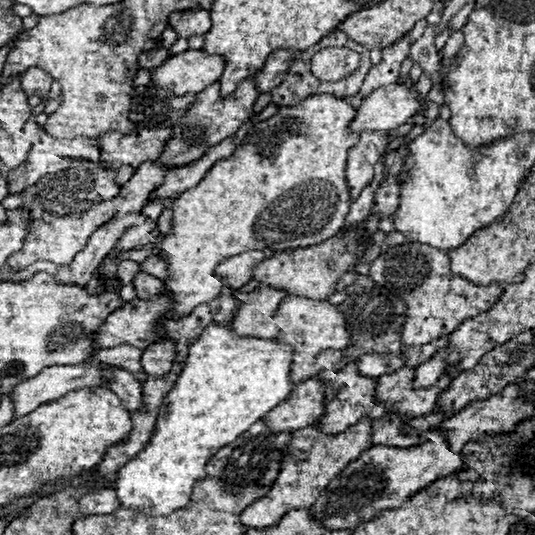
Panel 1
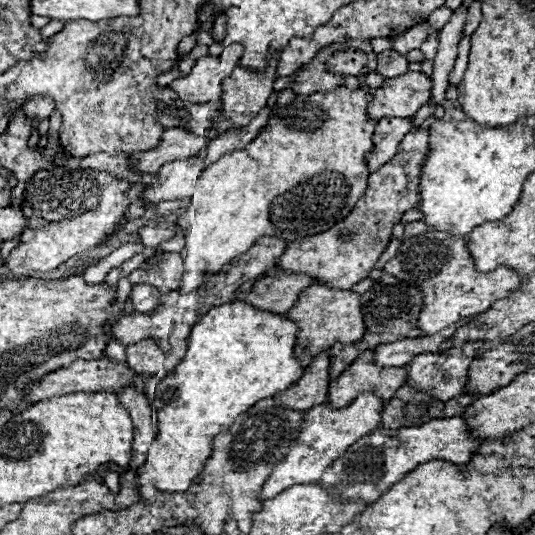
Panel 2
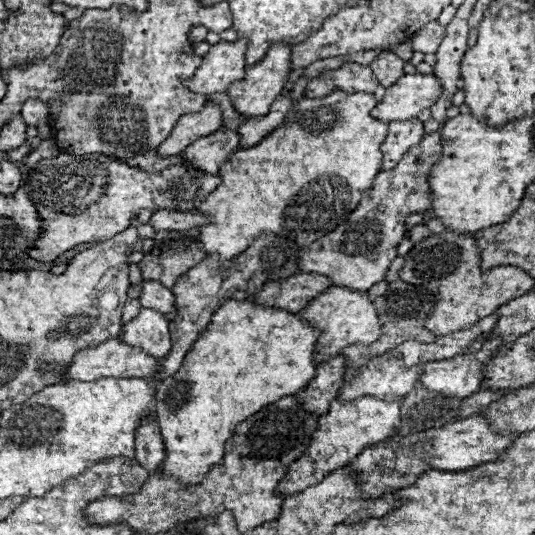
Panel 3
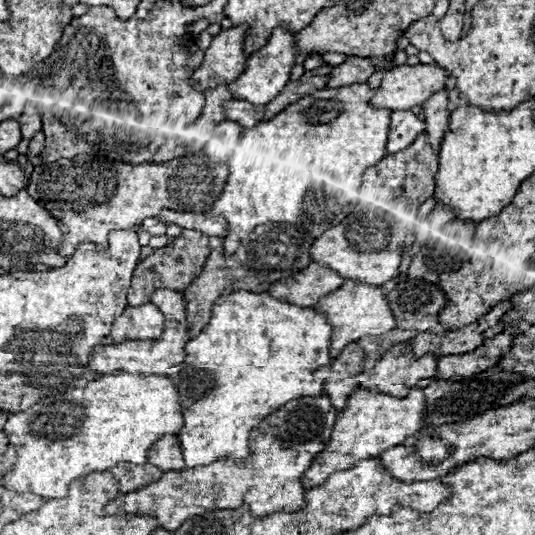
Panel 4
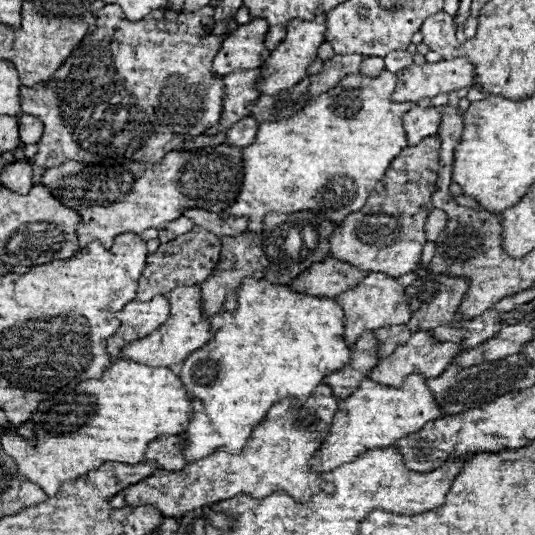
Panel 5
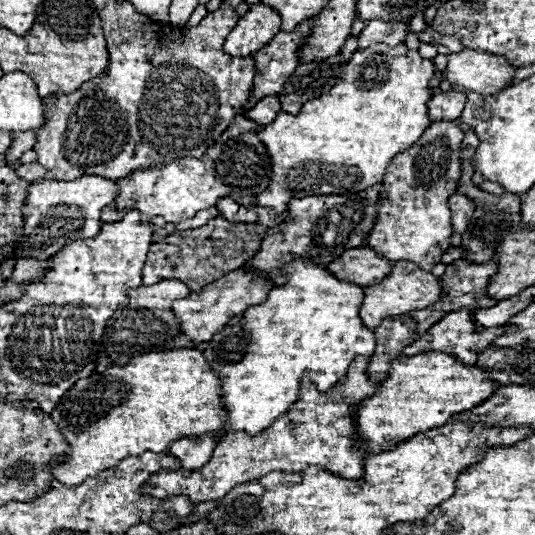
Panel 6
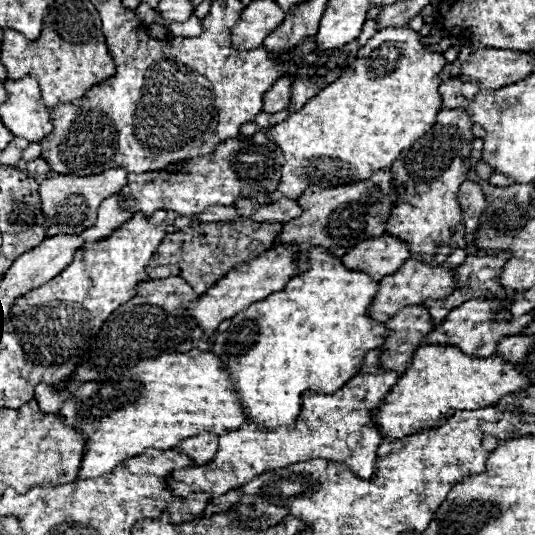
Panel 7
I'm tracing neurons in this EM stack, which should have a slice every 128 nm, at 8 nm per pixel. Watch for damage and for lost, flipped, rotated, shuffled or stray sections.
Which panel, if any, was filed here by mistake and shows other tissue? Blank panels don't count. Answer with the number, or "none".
none

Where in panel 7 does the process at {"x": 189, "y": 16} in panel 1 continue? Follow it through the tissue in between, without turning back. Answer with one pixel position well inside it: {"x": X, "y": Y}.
{"x": 178, "y": 10}

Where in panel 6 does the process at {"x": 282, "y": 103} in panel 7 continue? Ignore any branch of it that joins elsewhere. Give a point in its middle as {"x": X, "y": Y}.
{"x": 266, "y": 111}

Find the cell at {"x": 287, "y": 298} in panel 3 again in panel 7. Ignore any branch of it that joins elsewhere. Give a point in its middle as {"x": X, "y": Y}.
{"x": 382, "y": 257}

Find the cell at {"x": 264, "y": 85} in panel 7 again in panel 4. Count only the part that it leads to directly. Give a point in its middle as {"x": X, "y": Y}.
{"x": 114, "y": 88}

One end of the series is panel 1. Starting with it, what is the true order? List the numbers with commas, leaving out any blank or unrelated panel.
1, 2, 3, 4, 5, 6, 7

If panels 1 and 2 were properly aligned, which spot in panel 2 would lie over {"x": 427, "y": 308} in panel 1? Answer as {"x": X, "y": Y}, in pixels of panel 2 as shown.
{"x": 434, "y": 304}

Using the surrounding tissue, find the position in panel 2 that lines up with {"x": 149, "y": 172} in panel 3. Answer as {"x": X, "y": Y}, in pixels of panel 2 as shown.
{"x": 148, "y": 181}

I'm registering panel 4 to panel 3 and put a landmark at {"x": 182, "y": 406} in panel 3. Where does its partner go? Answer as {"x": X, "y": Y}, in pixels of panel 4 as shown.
{"x": 191, "y": 407}

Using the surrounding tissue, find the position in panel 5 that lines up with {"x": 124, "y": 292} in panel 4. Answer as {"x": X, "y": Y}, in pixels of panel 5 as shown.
{"x": 127, "y": 291}

